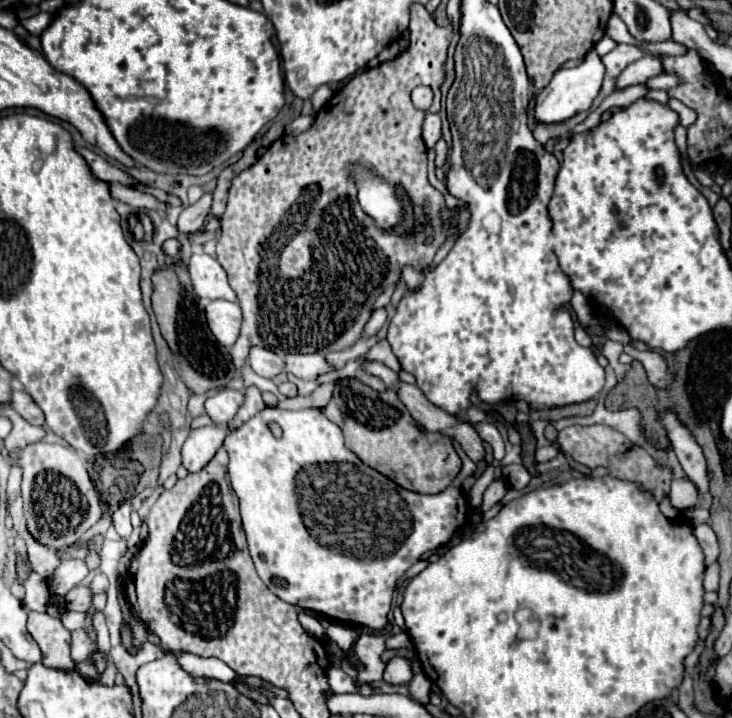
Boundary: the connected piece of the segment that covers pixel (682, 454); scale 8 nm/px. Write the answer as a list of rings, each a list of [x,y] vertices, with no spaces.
[[[665,411],[663,415],[663,425],[669,433],[673,451],[681,463],[681,467],[685,469],[687,477],[699,487],[701,495],[703,495],[703,503],[701,507],[709,507],[711,505],[711,495],[709,495],[709,477],[707,477],[707,467],[705,467],[705,457],[701,447],[695,443],[695,439],[689,435],[689,431],[677,421],[677,415],[673,411]]]

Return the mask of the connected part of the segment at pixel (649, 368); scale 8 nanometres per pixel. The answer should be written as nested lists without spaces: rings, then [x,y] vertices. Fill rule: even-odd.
[[[625,345],[625,353],[643,363],[643,367],[647,371],[647,377],[655,387],[665,387],[665,385],[671,383],[669,371],[667,371],[667,363],[665,363],[665,359],[661,355],[651,353],[651,351],[637,351],[631,345]]]

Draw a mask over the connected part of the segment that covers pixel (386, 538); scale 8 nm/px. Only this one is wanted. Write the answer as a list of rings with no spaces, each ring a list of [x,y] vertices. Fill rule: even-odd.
[[[267,407],[237,431],[229,433],[223,445],[227,453],[231,451],[229,477],[241,503],[243,529],[261,581],[279,599],[343,623],[383,629],[387,625],[387,613],[397,581],[421,559],[423,553],[445,545],[459,525],[467,521],[469,500],[462,488],[449,485],[437,495],[421,495],[401,489],[351,453],[343,445],[341,429],[331,423],[321,409],[283,411]],[[271,421],[281,425],[281,439],[275,439],[269,431],[267,423]]]

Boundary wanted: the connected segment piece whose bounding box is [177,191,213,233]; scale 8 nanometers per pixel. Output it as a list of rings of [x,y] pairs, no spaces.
[[[207,191],[207,193],[203,193],[203,197],[197,203],[185,207],[179,215],[179,225],[177,225],[179,231],[181,233],[199,231],[207,219],[207,215],[209,215],[211,201],[213,201],[213,191]]]

